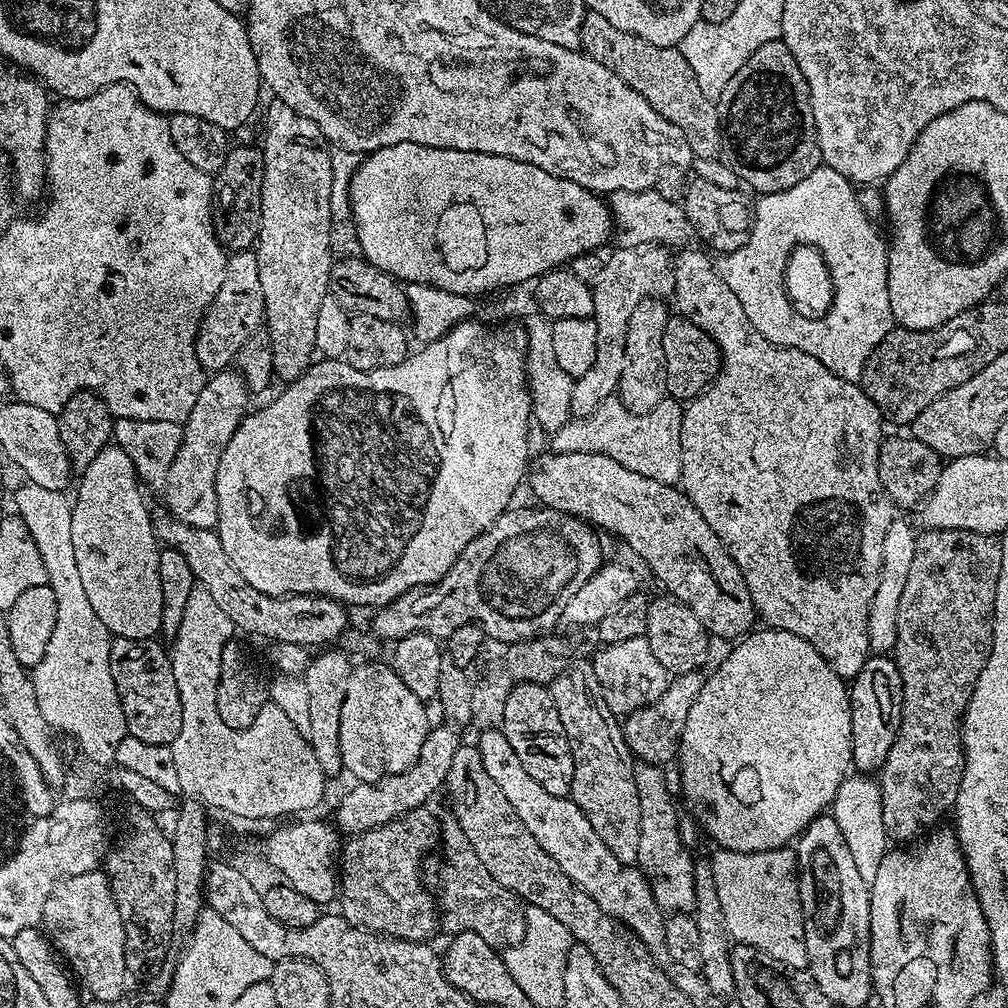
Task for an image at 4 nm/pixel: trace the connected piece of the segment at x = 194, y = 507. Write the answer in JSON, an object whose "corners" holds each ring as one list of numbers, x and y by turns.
{"corners":[[239,371,214,372,205,379,198,394,198,402,194,402,194,410,190,410,188,419,182,425,182,446,174,458,174,466,170,466,170,474,162,489,169,514,174,519,181,520,181,525,189,528,216,527,218,462,222,462,222,450,226,450,226,442,230,442,234,430,238,430,249,411,248,399,248,383]]}

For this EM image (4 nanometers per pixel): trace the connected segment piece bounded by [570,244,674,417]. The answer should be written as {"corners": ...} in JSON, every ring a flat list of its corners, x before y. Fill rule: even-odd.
{"corners":[[665,245,617,247,615,251,607,253,602,274,598,274,596,283,591,285,594,298,592,316,598,326,598,350,590,370,573,379,573,394,570,397,573,417,594,414,594,410,598,410,598,406,602,406,602,402,619,389,626,354,626,326,630,322,630,314,634,314,634,306,649,298,672,296,674,256]]}

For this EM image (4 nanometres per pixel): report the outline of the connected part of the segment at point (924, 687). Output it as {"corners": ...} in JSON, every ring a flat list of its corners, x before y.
{"corners":[[930,528,916,536,910,574,906,574,906,586,894,605,894,659,902,674,902,718,894,746,890,746,890,754,886,754,886,762,878,773,882,822,884,831,893,841,919,841,941,823,939,820,944,812,951,813,955,809,964,773,964,743,960,741,960,726,978,682,978,674,982,674,982,666,986,666,992,649,992,615,1001,570,1002,546,996,536,978,534,974,530,945,528]]}

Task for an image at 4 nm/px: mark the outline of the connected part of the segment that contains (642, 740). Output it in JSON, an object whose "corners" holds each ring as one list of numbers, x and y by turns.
{"corners":[[700,670,673,675,666,690,653,704,647,704,644,708,634,710,623,717,624,741,628,744,629,753,637,761,668,766,671,760,673,763,677,759,682,730,686,726,686,714,694,698,698,698,705,679,705,673]]}

